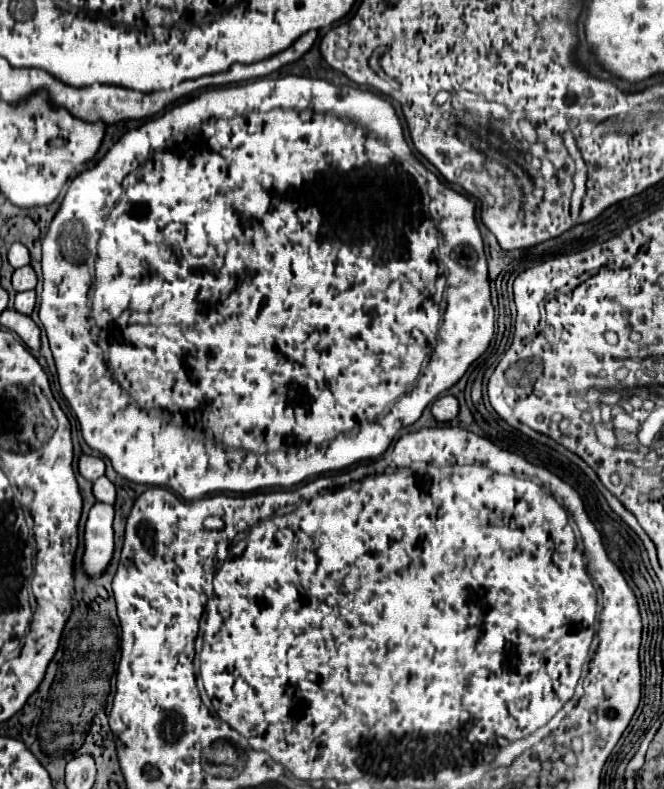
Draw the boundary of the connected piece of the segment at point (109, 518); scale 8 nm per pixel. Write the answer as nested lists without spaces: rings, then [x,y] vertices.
[[[95,502],[85,524],[83,568],[89,576],[99,576],[113,556],[113,516],[111,504]]]

